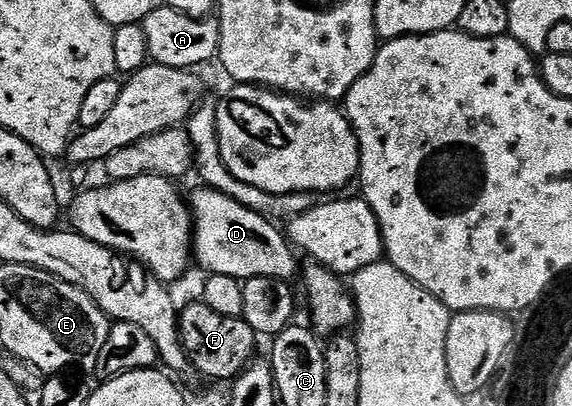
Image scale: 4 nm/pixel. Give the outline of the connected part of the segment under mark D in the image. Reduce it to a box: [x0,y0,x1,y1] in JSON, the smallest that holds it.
[188,186,300,281]

